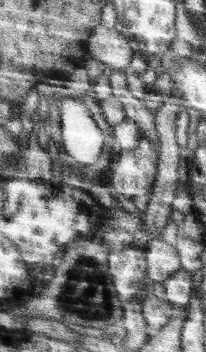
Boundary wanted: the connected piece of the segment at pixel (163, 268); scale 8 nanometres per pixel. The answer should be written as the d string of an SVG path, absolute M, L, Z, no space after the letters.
M156 238L148 241L149 276L156 282L166 282L183 268L179 250L175 245Z

